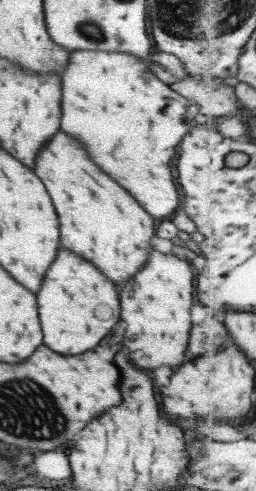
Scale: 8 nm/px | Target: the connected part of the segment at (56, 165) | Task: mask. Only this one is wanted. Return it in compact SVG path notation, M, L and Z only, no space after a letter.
M61 132L41 150L33 172L45 184L57 212L61 248L91 262L115 286L123 286L147 262L157 222L119 184L91 166L79 142Z

